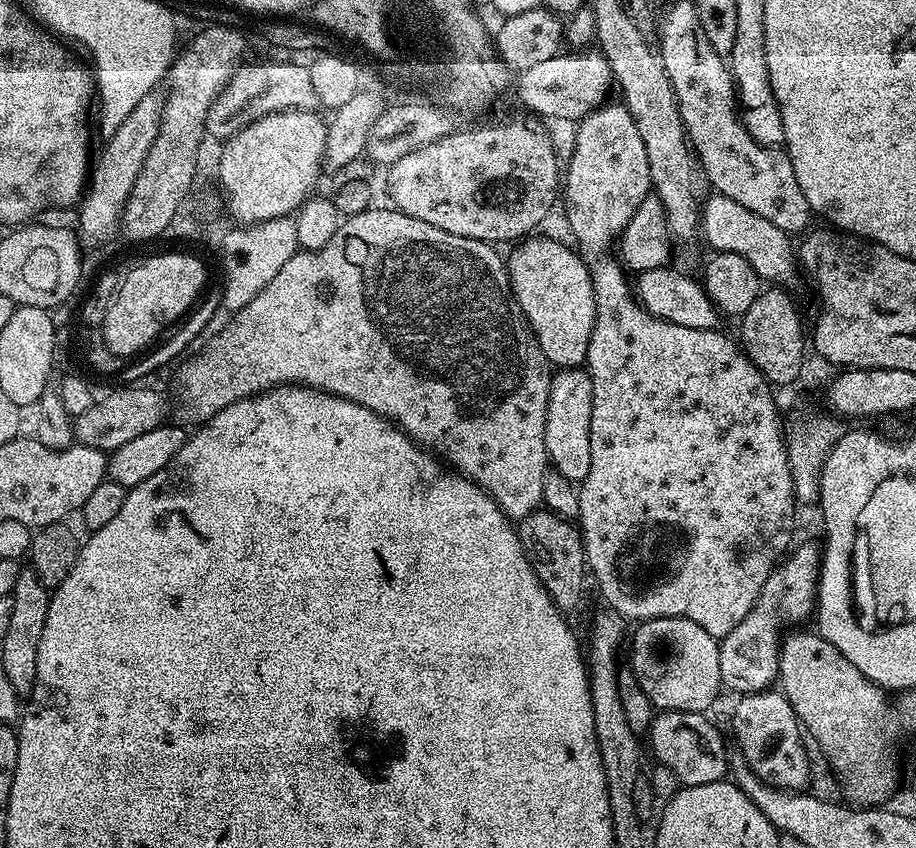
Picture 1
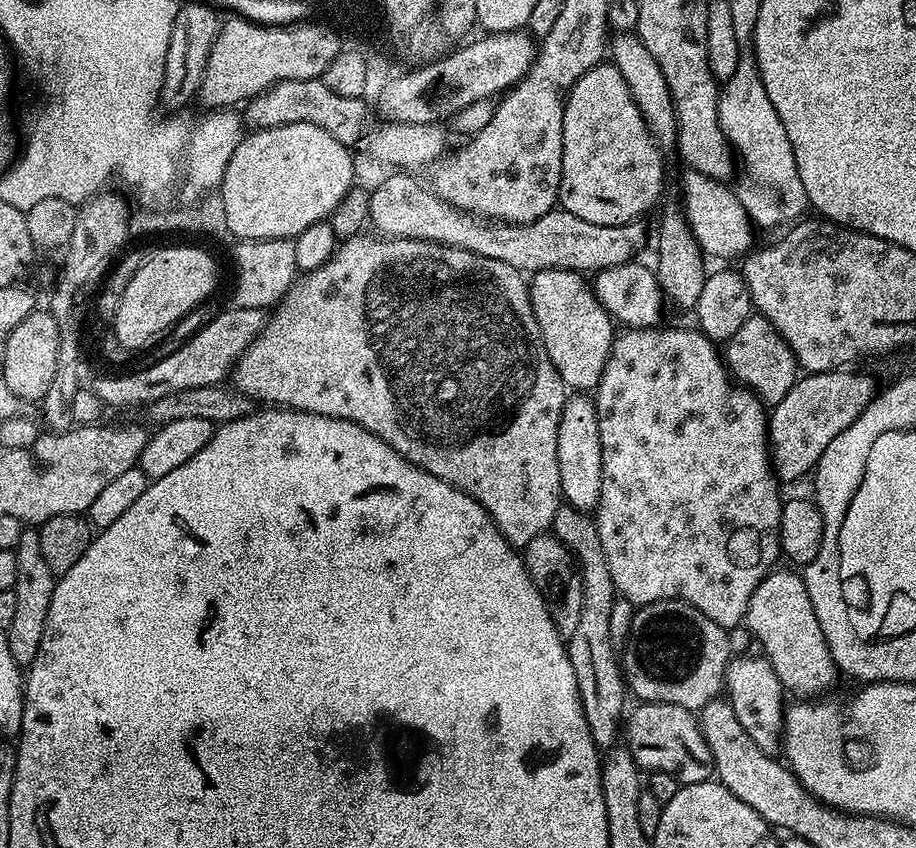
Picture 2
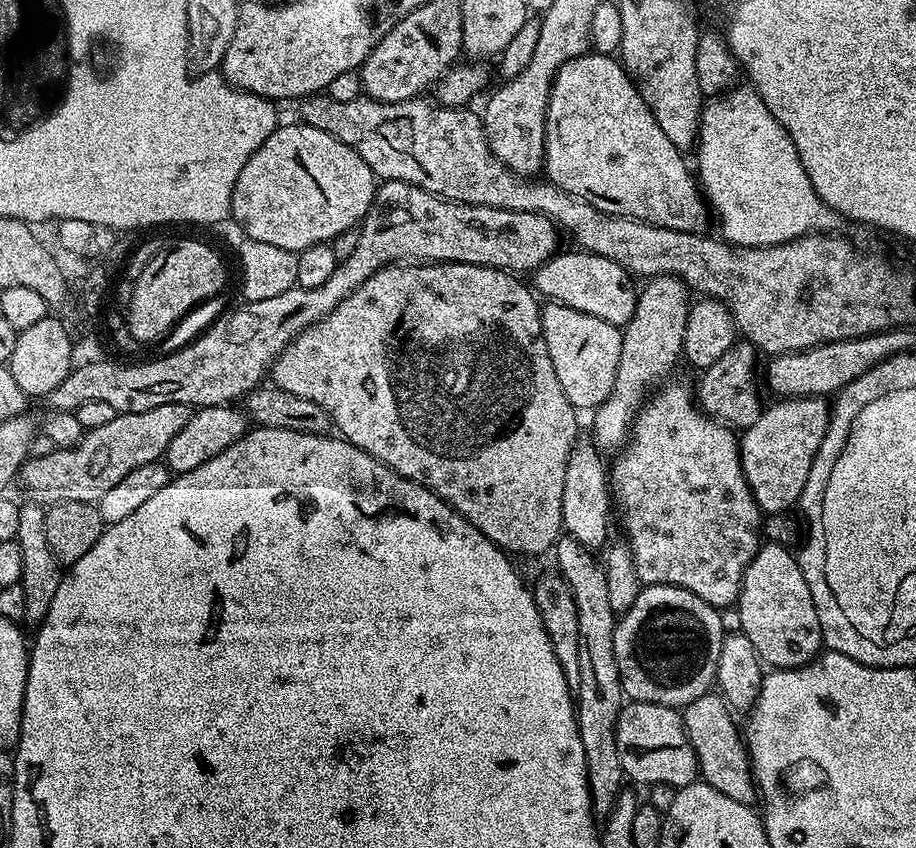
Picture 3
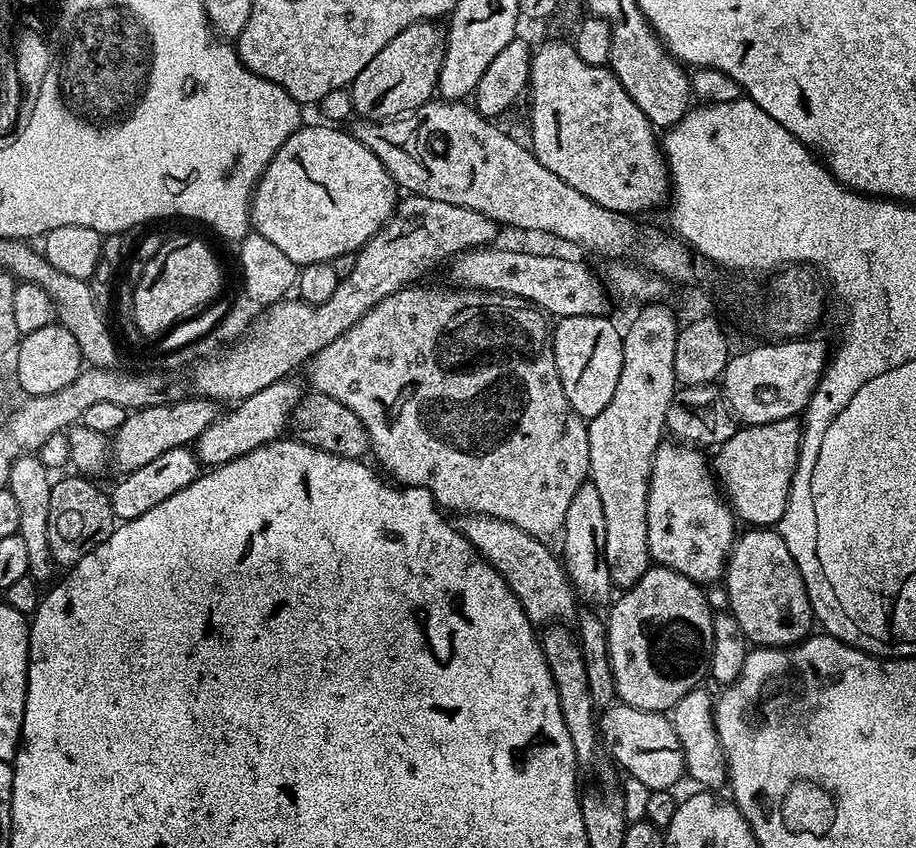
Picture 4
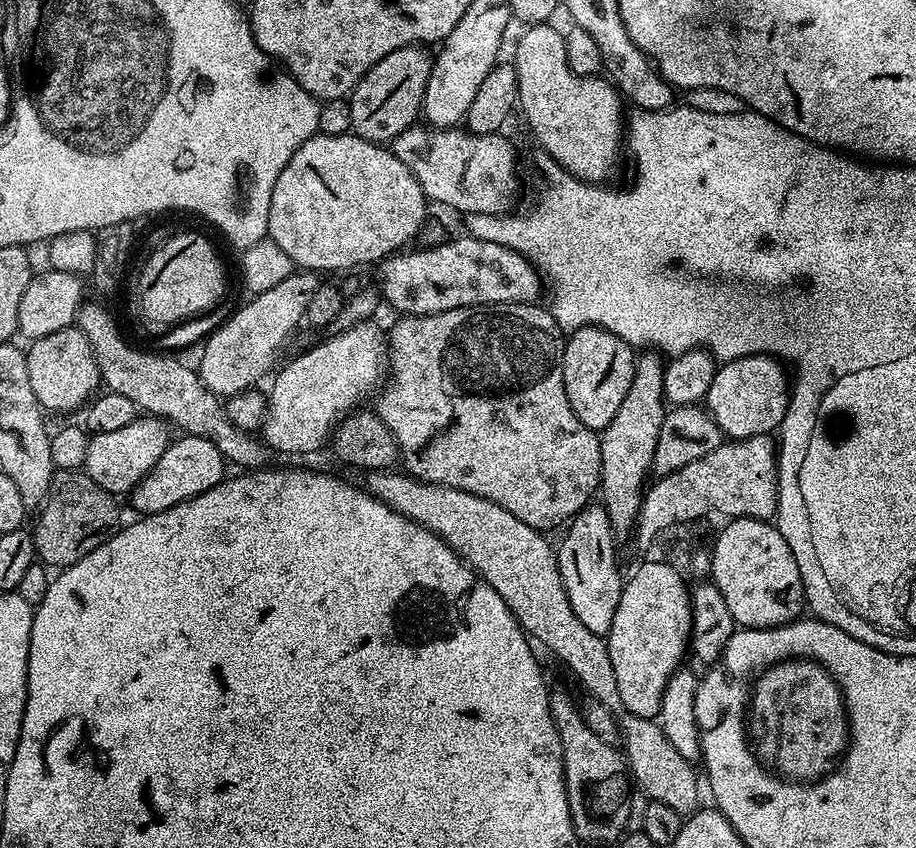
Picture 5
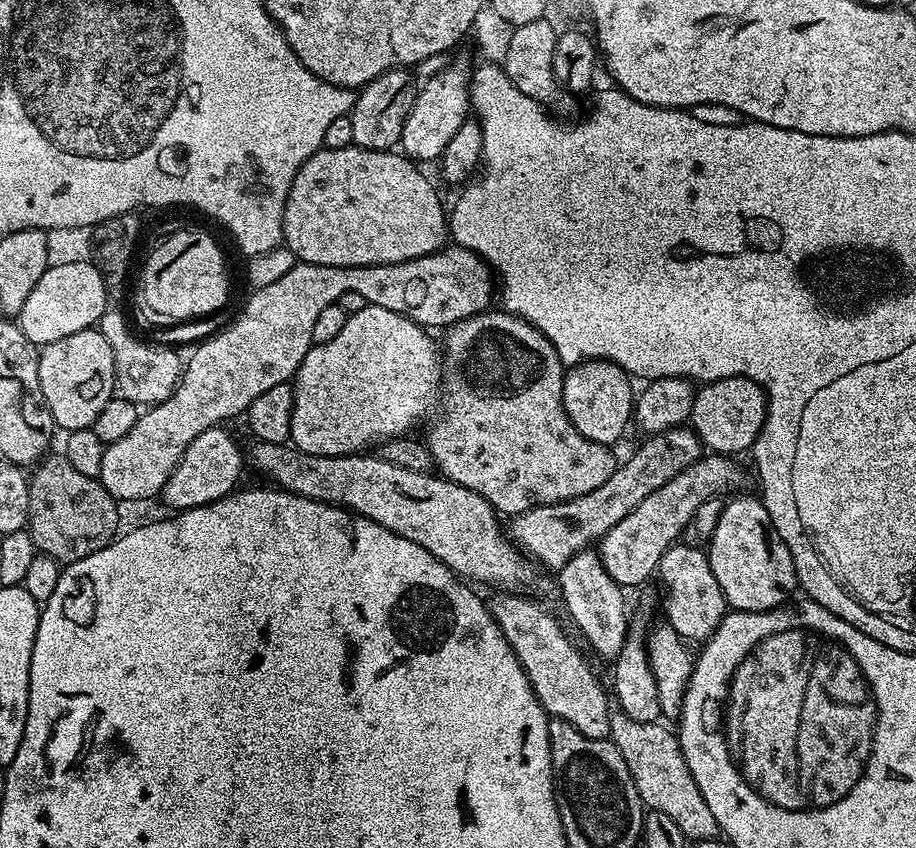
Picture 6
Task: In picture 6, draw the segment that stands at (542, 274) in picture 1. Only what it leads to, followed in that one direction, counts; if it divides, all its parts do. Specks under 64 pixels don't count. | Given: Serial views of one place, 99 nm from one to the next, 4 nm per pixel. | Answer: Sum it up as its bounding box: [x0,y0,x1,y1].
[562,360,634,445]

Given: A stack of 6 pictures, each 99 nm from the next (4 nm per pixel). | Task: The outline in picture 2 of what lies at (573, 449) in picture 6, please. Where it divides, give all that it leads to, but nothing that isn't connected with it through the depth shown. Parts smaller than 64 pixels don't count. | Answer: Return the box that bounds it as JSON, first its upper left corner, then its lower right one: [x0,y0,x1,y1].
[231,234,566,550]

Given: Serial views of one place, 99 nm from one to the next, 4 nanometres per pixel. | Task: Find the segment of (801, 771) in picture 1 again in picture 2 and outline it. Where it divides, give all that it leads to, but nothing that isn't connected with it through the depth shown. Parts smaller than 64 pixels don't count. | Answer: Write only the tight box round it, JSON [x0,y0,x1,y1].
[726,654,786,754]

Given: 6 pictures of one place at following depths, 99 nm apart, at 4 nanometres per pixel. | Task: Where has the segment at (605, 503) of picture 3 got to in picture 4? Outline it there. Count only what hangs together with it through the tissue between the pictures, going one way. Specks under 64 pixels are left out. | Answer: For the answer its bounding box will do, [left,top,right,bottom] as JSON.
[562,482,613,604]

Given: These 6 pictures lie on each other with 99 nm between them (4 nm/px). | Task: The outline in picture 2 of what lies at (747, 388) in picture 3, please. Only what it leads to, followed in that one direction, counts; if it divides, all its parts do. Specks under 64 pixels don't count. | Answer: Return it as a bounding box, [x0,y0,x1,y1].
[722,314,798,405]

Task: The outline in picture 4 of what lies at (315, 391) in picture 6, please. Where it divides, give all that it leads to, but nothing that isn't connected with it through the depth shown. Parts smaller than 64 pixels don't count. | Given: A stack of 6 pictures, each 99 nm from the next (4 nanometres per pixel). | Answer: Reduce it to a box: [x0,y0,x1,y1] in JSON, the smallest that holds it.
[194,378,302,466]

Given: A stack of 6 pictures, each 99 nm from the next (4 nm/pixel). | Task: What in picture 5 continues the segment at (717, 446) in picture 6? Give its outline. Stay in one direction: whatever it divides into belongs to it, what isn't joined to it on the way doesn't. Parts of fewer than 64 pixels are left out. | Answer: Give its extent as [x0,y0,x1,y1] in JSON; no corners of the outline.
[704,356,790,440]

